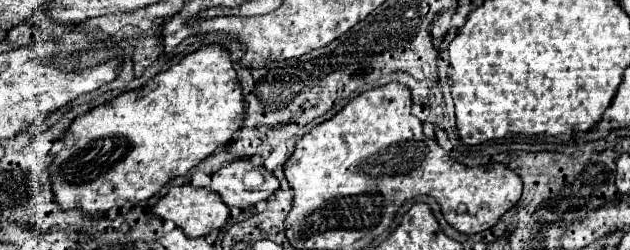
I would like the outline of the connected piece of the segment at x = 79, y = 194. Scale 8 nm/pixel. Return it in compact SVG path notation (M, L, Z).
M203 47L185 55L177 65L156 75L140 88L124 92L105 105L73 119L63 135L63 149L49 165L51 191L59 209L81 209L89 217L105 215L109 209L139 205L157 195L159 189L177 175L187 175L219 145L231 141L243 123L241 87L223 47Z

